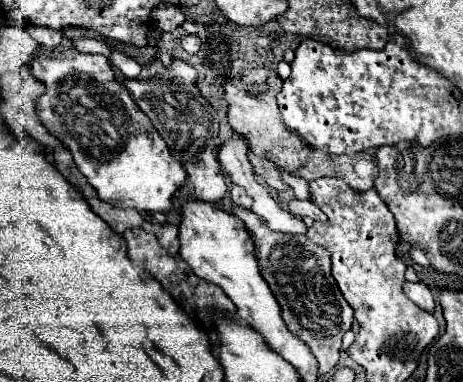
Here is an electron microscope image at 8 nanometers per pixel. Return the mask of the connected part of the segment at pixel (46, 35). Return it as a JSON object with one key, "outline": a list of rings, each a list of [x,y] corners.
{"outline":[[[26,27],[28,35],[38,41],[44,49],[52,51],[60,45],[62,41],[62,31],[56,31],[56,29],[48,29],[48,27]]]}

